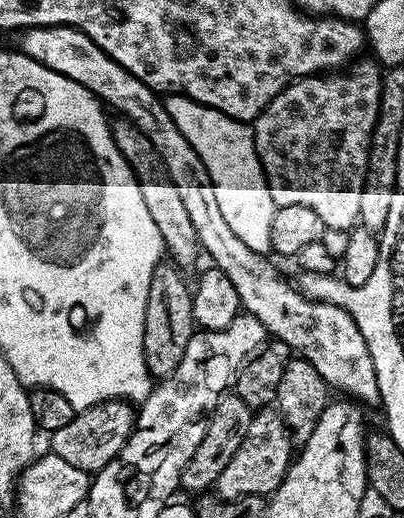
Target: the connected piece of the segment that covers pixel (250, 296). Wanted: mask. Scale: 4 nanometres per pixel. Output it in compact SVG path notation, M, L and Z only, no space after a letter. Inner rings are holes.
M62 26L58 28L28 28L22 33L22 36L21 51L23 55L33 58L44 64L49 70L85 86L94 96L99 97L104 105L110 106L112 104L119 111L117 113L122 114L130 121L134 121L136 127L144 132L146 138L149 138L149 142L160 154L161 162L165 164L169 178L172 179L173 185L181 194L182 203L184 203L186 212L189 213L190 221L193 222L193 227L196 230L200 249L206 255L207 252L211 255L210 263L214 267L229 274L229 282L233 282L233 286L237 286L240 305L250 315L256 316L267 327L268 333L274 339L285 342L302 359L308 360L317 370L317 374L321 374L323 381L332 389L340 388L343 391L340 393L346 394L364 405L378 405L380 403L379 383L373 366L373 358L367 353L367 343L357 326L357 322L347 313L346 308L340 308L334 302L318 298L310 300L309 297L302 296L285 277L279 276L278 270L267 261L268 257L264 253L249 250L249 246L245 246L242 238L233 234L231 224L225 222L225 214L221 210L221 206L217 206L215 187L197 154L197 150L193 150L193 146L187 141L185 134L181 134L181 130L177 130L173 118L167 112L166 103L160 99L155 89L150 88L145 82L141 82L141 78L129 74L129 70L125 70L113 58L109 58L109 54L101 51L84 32L76 28Z

